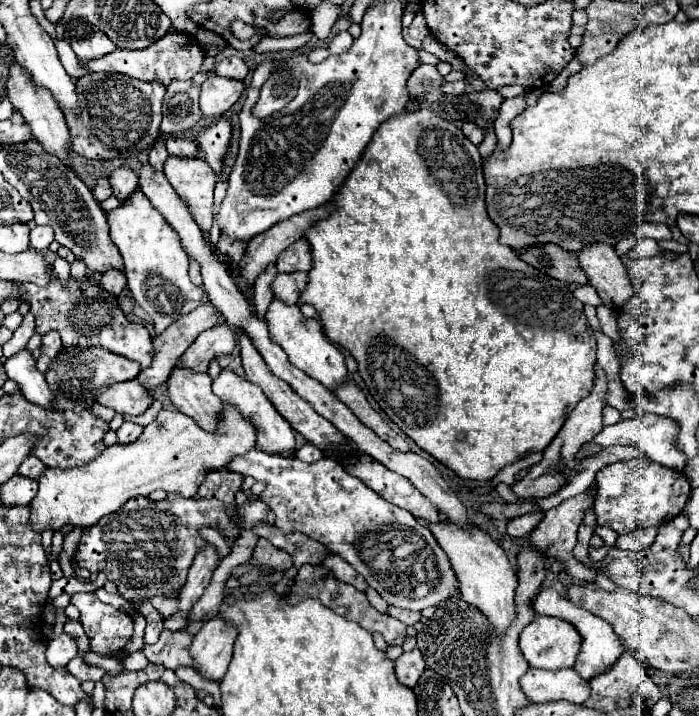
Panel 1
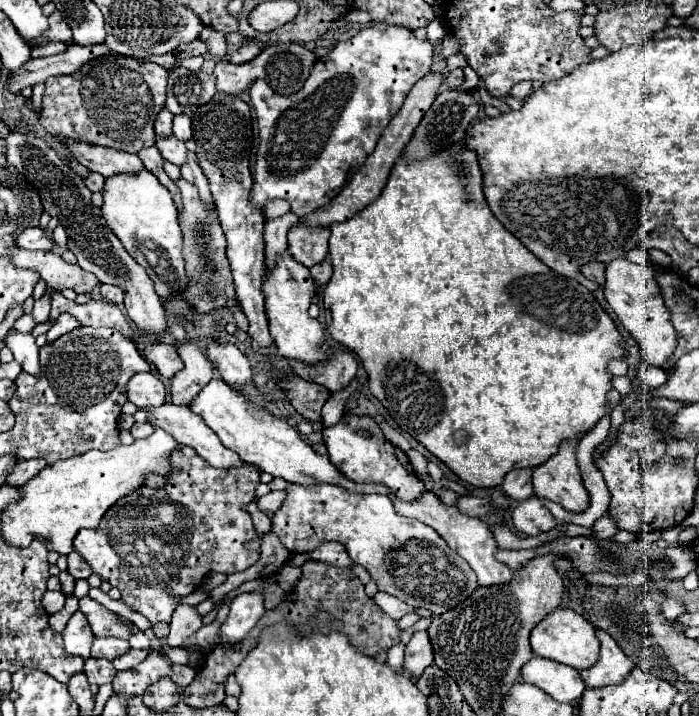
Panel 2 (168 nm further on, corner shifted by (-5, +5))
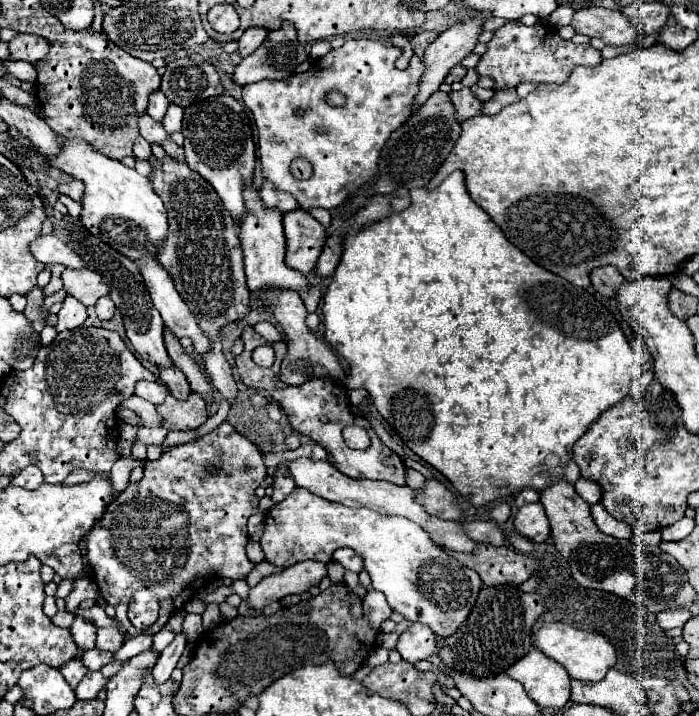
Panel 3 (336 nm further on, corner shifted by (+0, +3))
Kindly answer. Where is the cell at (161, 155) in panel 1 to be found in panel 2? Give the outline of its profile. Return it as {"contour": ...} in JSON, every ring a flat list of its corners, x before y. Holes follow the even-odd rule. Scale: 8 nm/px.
{"contour":[[166,106,160,110,156,122,154,122,154,128,156,128,156,134,158,136,172,136,172,114,170,110,166,110]]}

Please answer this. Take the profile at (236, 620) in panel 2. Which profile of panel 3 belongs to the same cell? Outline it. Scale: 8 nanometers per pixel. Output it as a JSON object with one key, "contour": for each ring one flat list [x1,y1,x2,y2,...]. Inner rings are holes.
{"contour":[[297,562,291,568,285,568,281,574,273,574,263,578,257,586,249,590,245,602,253,610,263,610,269,602,277,602,287,594,307,592,311,584,319,584,327,574,325,564,321,562]]}

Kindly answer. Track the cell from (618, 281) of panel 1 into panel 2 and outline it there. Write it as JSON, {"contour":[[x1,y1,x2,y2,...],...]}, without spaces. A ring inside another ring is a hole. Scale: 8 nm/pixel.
{"contour":[[614,260,606,268,604,294,610,308,620,318,622,326,640,342,644,348,644,358,650,366,656,366,664,372,670,372,670,356,676,350,676,330,670,320,670,310,664,304,664,296,656,282,656,272,652,266,640,266,628,260]]}

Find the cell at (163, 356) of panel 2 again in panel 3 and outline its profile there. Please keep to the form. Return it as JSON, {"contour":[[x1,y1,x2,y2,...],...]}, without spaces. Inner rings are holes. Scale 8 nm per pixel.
{"contour":[[169,364,169,366,159,366,159,380,169,388,169,392,175,396,175,398,185,398,189,394,189,384,187,384,187,378,185,374,175,366,175,364]]}

